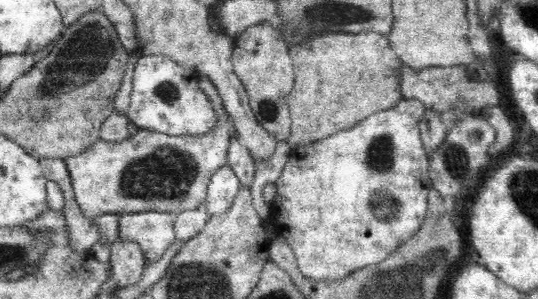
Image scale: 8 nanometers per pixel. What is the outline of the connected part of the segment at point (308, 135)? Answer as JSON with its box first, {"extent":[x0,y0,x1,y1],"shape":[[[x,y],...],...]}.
{"extent":[288,32,403,149],"shape":[[[322,32],[310,43],[294,44],[291,54],[295,84],[288,96],[292,116],[288,145],[291,149],[308,147],[318,139],[324,139],[343,129],[354,127],[373,113],[394,107],[402,97],[400,69],[403,62],[394,55],[388,36],[380,33],[332,33]]]}

